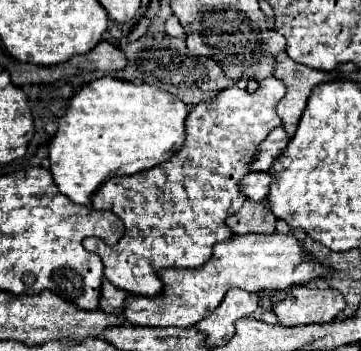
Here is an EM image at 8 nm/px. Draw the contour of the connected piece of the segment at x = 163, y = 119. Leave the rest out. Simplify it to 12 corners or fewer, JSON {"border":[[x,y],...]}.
{"border":[[103,76],[67,104],[51,174],[89,204],[103,182],[169,160],[189,108]]}

